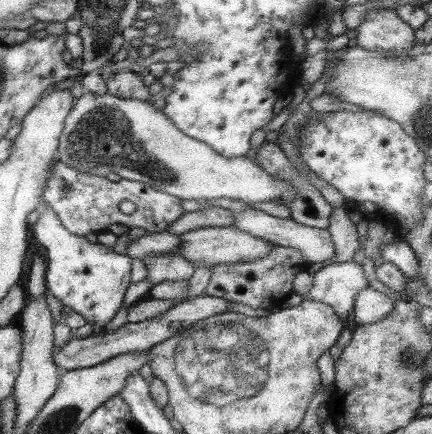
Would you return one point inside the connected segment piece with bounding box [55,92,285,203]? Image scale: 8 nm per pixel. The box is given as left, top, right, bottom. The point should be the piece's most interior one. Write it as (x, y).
(133, 139)

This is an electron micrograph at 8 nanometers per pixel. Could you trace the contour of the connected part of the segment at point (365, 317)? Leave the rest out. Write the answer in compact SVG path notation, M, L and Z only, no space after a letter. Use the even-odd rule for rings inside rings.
M370 287L354 294L353 316L357 326L374 324L384 320L392 312L393 302L383 293Z

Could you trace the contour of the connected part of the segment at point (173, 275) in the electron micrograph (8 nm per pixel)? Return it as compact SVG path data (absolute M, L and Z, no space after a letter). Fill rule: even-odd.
M151 253L142 258L147 272L146 278L152 285L159 282L188 281L193 275L194 266L191 261L179 255Z

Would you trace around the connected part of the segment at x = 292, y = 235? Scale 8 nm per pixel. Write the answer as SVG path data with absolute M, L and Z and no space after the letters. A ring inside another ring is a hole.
M245 208L239 212L232 212L232 215L233 223L231 225L237 227L239 231L267 240L274 245L295 248L301 254L301 258L309 264L323 262L323 260L330 259L334 255L334 244L327 229L303 226L291 218L275 218L275 216L251 208Z

